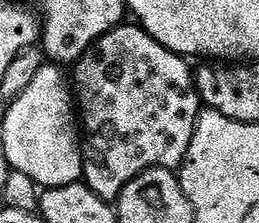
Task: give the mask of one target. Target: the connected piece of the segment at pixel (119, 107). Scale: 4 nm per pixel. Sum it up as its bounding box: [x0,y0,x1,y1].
[74,23,202,203]

